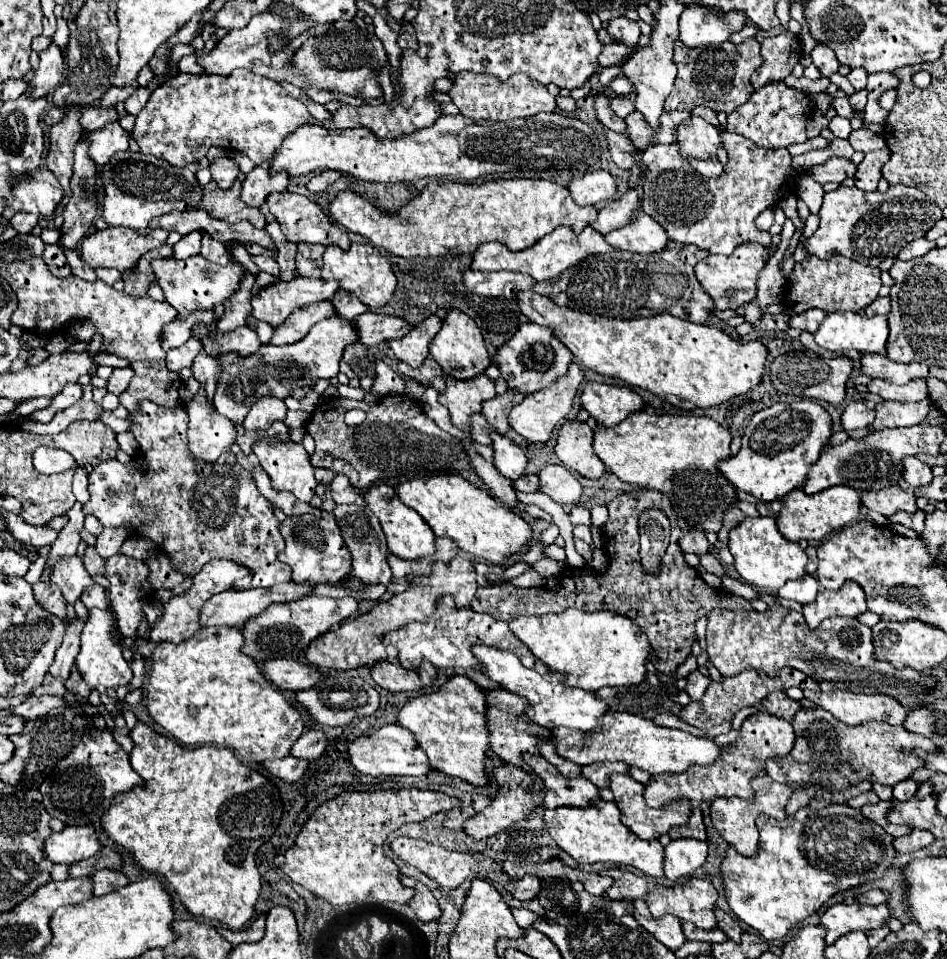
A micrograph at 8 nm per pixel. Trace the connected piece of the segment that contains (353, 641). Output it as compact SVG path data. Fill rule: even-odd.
M455 556L449 566L443 566L439 562L433 564L433 572L429 576L417 576L411 582L411 588L403 594L395 594L391 600L379 602L371 612L357 616L349 622L345 622L341 628L331 630L327 634L323 634L321 638L313 640L313 646L309 646L307 650L307 660L317 666L317 668L333 668L333 670L351 670L351 668L359 668L359 666L373 666L373 662L383 662L387 660L385 656L385 644L383 644L383 636L391 630L399 630L403 628L407 622L423 622L429 616L435 614L435 604L441 596L445 594L453 594L455 602L461 608L469 608L471 600L475 598L479 584L477 584L477 572L473 568L473 564L463 558L463 556Z

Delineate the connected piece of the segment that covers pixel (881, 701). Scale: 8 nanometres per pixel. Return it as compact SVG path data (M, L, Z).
M813 690L805 692L805 698L813 700L823 710L831 712L837 720L859 726L865 722L887 722L891 726L903 726L907 710L889 696L865 696L849 694L845 690L833 690L833 694L815 694Z

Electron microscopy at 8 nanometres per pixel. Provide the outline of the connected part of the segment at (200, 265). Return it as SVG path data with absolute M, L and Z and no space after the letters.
M201 254L191 256L187 260L175 260L175 258L161 258L151 262L153 272L159 278L159 286L165 290L167 302L177 310L179 316L189 316L195 310L211 310L215 304L225 302L239 290L239 282L243 280L243 266L237 262L237 258L231 254L231 262L227 266L219 266L203 258Z

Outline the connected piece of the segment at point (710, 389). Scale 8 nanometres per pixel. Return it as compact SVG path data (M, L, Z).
M521 292L517 294L521 312L539 326L553 326L555 334L561 342L573 352L575 362L583 364L585 368L595 370L601 376L621 380L627 386L637 386L643 390L649 390L669 402L671 406L689 412L693 408L711 408L719 406L739 394L749 394L755 386L761 384L765 360L769 356L769 350L759 340L755 342L737 342L727 332L709 326L709 324L693 324L689 320L681 320L669 314L659 314L653 318L639 318L639 320L611 320L591 314L581 314L569 308L561 308L549 298L537 294L537 292Z

